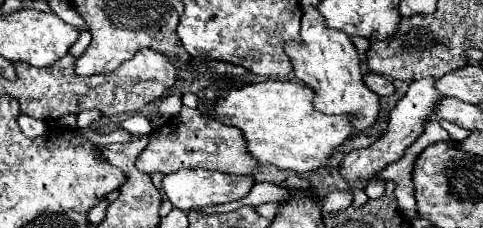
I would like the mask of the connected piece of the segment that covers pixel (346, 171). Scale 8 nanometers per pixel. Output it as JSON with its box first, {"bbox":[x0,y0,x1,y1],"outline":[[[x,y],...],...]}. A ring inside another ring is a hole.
{"bbox":[340,79,440,186],"outline":[[[420,79],[420,81],[412,81],[408,87],[408,93],[398,101],[398,105],[392,109],[390,113],[390,123],[386,129],[386,135],[380,137],[376,143],[371,146],[354,150],[345,155],[340,163],[341,175],[348,181],[349,186],[354,186],[359,180],[365,182],[373,178],[380,169],[384,169],[386,165],[402,159],[404,149],[408,149],[418,135],[422,135],[424,125],[426,125],[426,117],[430,117],[430,113],[434,111],[436,103],[440,101],[440,91],[436,91],[434,87],[436,79]]]}

